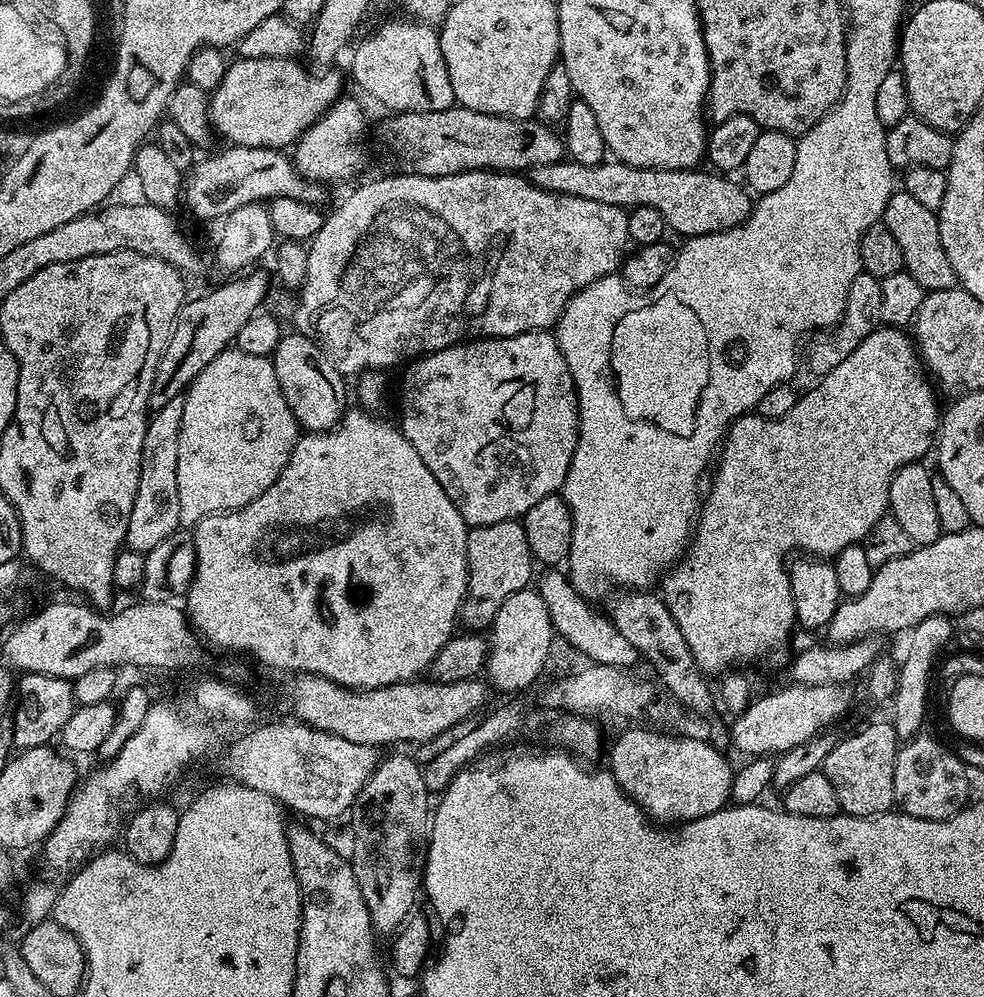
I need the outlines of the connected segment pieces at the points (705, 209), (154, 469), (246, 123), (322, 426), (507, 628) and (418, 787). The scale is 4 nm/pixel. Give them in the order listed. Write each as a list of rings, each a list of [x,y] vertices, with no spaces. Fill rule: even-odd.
[[[565,158],[553,164],[534,166],[530,169],[530,179],[542,190],[550,190],[554,194],[566,194],[570,198],[590,198],[590,202],[606,202],[606,206],[618,206],[625,210],[631,210],[638,206],[654,206],[654,210],[658,210],[658,214],[662,214],[665,225],[671,231],[673,228],[680,238],[705,236],[711,232],[724,232],[728,228],[736,228],[739,224],[744,224],[746,218],[752,213],[754,203],[749,189],[739,183],[736,185],[732,181],[735,179],[729,178],[727,175],[700,171],[696,168],[683,168],[682,170],[639,168],[624,164],[615,158],[605,159],[604,163],[594,166],[582,166],[582,162],[574,162]]]
[[[170,398],[166,406],[155,409],[149,415],[146,426],[146,438],[142,438],[142,462],[138,474],[138,494],[134,494],[134,510],[130,510],[130,522],[126,526],[124,544],[129,552],[147,553],[158,546],[158,542],[166,542],[166,538],[177,535],[181,527],[180,503],[178,502],[178,434],[182,430],[182,410],[184,398]]]
[[[239,58],[233,59],[231,63],[228,64],[228,69],[226,74],[222,78],[222,82],[210,93],[210,103],[208,106],[208,114],[211,117],[211,126],[217,133],[220,132],[222,135],[228,139],[227,143],[229,145],[235,146],[237,148],[278,148],[281,150],[287,149],[288,147],[295,145],[296,141],[299,139],[301,133],[305,129],[309,128],[311,124],[316,121],[319,116],[324,115],[325,110],[327,110],[335,100],[341,99],[342,92],[340,92],[340,76],[335,72],[335,67],[328,66],[323,70],[316,70],[320,72],[311,72],[308,68],[303,68],[299,63],[301,62],[296,58],[246,58],[241,60]]]
[[[296,332],[290,333],[289,336],[288,333],[281,335],[278,346],[270,357],[274,374],[278,374],[282,398],[286,398],[286,406],[290,406],[297,425],[305,433],[330,432],[340,423],[340,417],[346,411],[345,377],[341,376],[338,370],[334,370],[334,366],[330,366],[330,358],[322,354],[311,336]]]
[[[527,587],[521,592],[510,594],[510,598],[502,602],[498,614],[494,614],[494,622],[486,639],[488,661],[485,662],[483,671],[487,683],[493,689],[496,687],[500,692],[514,692],[512,694],[520,694],[525,689],[532,688],[544,676],[542,674],[548,664],[548,655],[552,652],[552,640],[554,641],[550,612],[540,593]]]
[[[411,755],[384,756],[358,793],[355,804],[350,809],[351,816],[350,863],[354,878],[358,880],[358,890],[362,892],[362,902],[370,912],[372,931],[376,934],[395,933],[413,915],[416,895],[419,897],[422,892],[424,857],[430,831],[430,795],[423,782],[423,767]]]

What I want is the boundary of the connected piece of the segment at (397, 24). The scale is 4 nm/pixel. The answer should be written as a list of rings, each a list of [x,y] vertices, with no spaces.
[[[399,18],[400,20],[388,20],[385,24],[380,24],[376,28],[376,32],[372,32],[360,45],[356,48],[356,53],[352,56],[352,76],[356,79],[356,84],[369,96],[372,100],[377,100],[384,108],[389,108],[389,113],[399,114],[402,112],[437,112],[438,110],[446,110],[456,104],[456,95],[454,88],[450,86],[450,74],[446,70],[446,62],[442,58],[442,50],[440,49],[440,34],[433,25],[422,24],[418,20],[411,18]]]

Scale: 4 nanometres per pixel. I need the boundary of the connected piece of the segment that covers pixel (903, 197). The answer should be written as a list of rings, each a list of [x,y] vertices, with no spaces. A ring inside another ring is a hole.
[[[903,190],[893,191],[890,202],[886,202],[882,222],[894,234],[902,249],[904,271],[922,286],[925,293],[938,290],[950,290],[957,287],[958,281],[954,274],[954,266],[950,266],[950,258],[946,258],[946,250],[942,250],[942,234],[940,233],[940,218],[933,209],[922,206],[915,198]]]

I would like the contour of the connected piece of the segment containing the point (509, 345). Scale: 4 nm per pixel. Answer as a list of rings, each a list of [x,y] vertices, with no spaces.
[[[523,332],[517,336],[498,336],[495,338],[472,338],[467,342],[452,344],[437,352],[427,353],[413,359],[404,372],[404,381],[400,384],[400,421],[398,427],[405,438],[418,450],[418,458],[426,462],[430,474],[438,478],[438,486],[446,490],[446,494],[458,506],[465,524],[469,526],[490,526],[503,520],[520,520],[534,502],[542,502],[542,498],[559,493],[564,487],[564,479],[576,449],[576,431],[580,428],[580,411],[576,409],[576,385],[568,375],[568,367],[560,353],[553,333]]]

